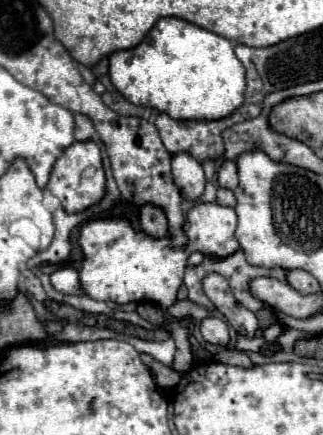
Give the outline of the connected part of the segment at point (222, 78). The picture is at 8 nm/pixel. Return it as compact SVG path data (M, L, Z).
M164 17L144 37L144 41L126 51L116 51L110 57L108 77L112 85L134 105L154 107L168 113L172 119L220 119L236 111L244 101L244 67L234 55L232 43L216 33L210 33L180 17Z

